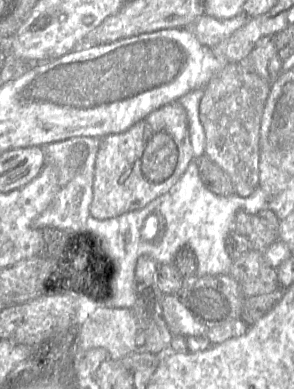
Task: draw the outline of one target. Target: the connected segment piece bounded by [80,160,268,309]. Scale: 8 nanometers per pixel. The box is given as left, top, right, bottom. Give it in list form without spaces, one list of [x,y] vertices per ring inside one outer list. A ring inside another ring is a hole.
[[[194,160],[171,191],[156,198],[144,208],[106,220],[97,220],[89,216],[80,231],[88,231],[97,237],[103,252],[97,252],[96,242],[90,241],[97,261],[103,263],[109,273],[114,273],[111,298],[105,301],[96,299],[96,302],[102,304],[99,306],[109,308],[133,307],[136,300],[135,268],[138,258],[142,255],[152,257],[158,265],[173,264],[179,249],[190,248],[196,257],[197,276],[228,274],[233,260],[225,248],[225,239],[233,230],[235,214],[244,211],[255,215],[267,207],[267,203],[268,196],[260,187],[247,197],[213,194],[202,183],[197,161]]]

